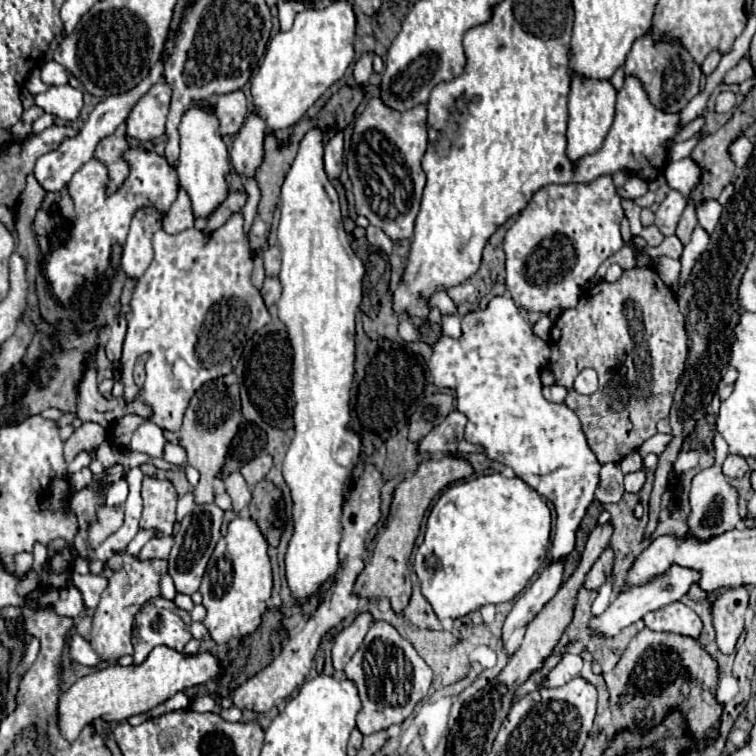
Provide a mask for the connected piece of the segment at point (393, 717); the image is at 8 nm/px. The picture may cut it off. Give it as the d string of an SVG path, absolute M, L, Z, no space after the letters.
M384 621L372 623L362 647L354 653L344 673L350 681L354 681L362 699L362 709L356 717L356 727L362 735L370 735L388 729L390 725L402 723L412 713L416 703L428 695L432 683L432 669L426 665L426 661L414 651L412 643L402 639L398 631Z

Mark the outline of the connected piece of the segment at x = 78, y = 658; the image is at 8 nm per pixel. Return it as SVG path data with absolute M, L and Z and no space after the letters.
M72 635L68 641L68 655L72 661L80 663L80 665L88 665L94 667L100 663L100 657L96 655L96 651L90 647L90 643L86 639L82 639L80 635Z

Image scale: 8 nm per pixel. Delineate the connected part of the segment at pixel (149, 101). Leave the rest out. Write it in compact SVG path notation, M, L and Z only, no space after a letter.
M158 81L154 87L150 87L150 91L132 107L126 119L126 133L142 143L164 135L170 95L172 89L164 81Z

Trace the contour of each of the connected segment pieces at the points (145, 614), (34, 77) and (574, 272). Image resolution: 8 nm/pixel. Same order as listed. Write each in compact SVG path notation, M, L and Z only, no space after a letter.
M164 597L150 599L142 605L136 629L132 631L134 663L140 665L158 645L182 651L192 639L190 635L190 615Z
M39 68L31 70L25 83L26 88L33 96L45 92L48 89L48 86L41 80L40 74L41 71Z
M610 175L592 183L568 183L542 187L504 239L506 251L506 289L514 303L526 311L548 313L552 309L574 309L580 289L588 283L598 267L622 249L620 221L624 211L620 195Z

